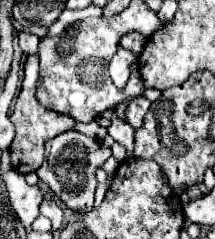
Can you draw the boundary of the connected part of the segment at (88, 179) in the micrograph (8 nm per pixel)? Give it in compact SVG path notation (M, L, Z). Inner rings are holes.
M64 131L58 137L46 141L46 157L36 171L40 181L44 181L72 211L90 211L94 203L96 189L96 169L112 155L112 151L88 135L78 131Z

